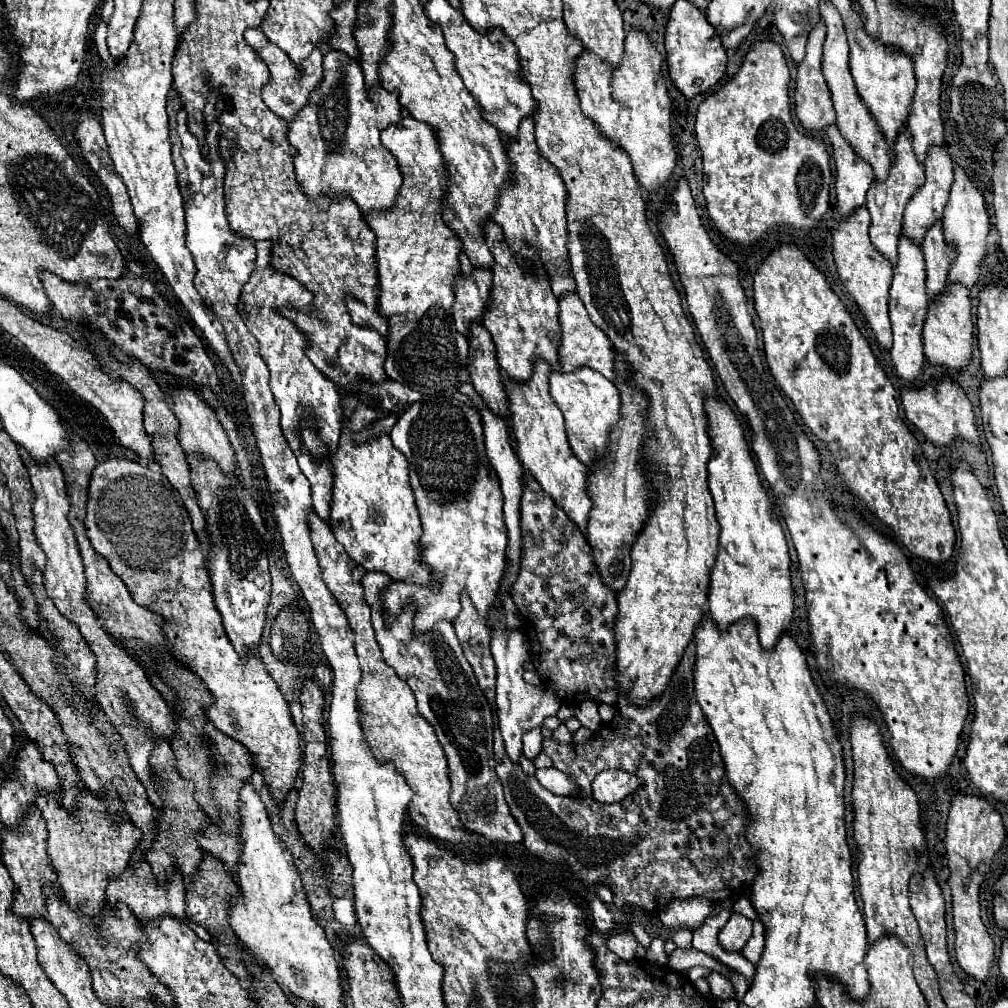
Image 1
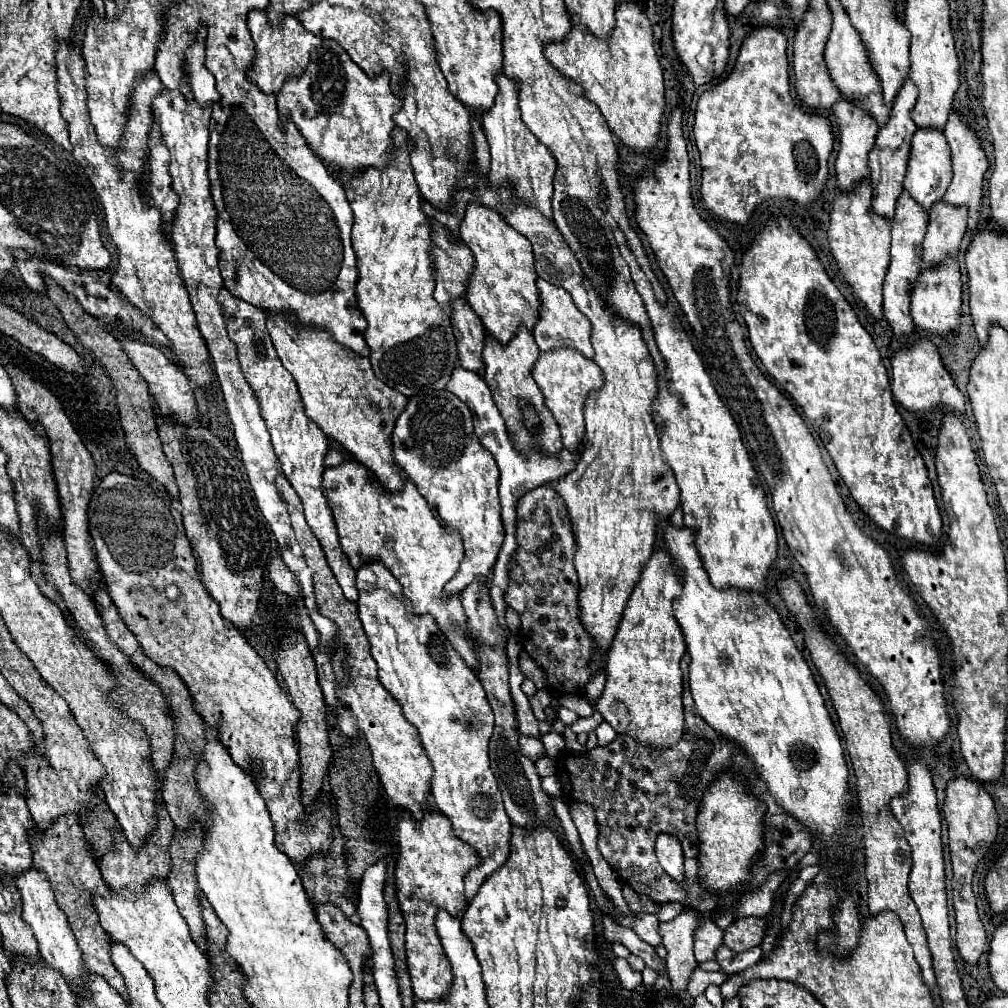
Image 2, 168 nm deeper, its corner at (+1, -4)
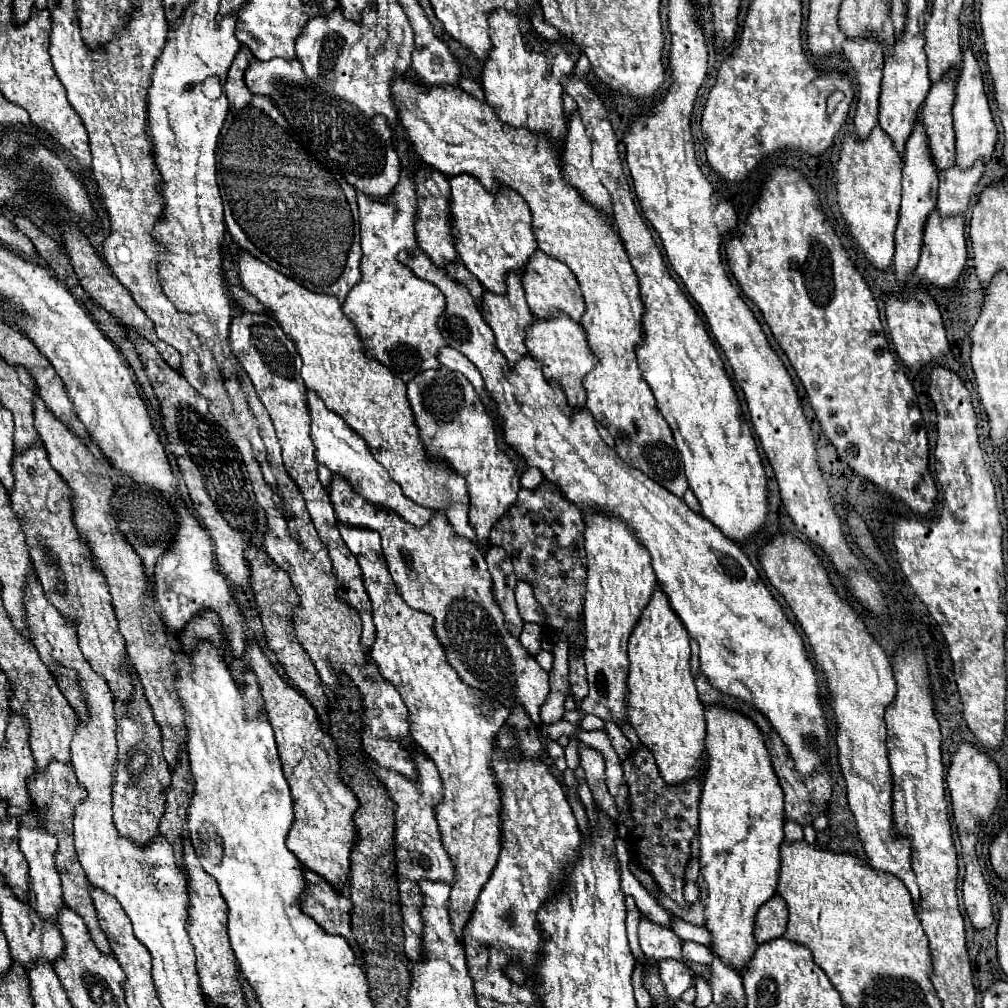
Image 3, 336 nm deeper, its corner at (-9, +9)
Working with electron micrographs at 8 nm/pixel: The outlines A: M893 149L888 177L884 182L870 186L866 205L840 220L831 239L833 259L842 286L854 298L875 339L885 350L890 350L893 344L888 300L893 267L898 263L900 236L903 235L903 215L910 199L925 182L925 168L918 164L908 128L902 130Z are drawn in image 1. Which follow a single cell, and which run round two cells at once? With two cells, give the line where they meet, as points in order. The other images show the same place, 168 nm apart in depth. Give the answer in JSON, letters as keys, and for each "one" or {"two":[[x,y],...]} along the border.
{"A":{"two":[[865,206],[870,215],[868,238],[871,244],[892,267]]}}

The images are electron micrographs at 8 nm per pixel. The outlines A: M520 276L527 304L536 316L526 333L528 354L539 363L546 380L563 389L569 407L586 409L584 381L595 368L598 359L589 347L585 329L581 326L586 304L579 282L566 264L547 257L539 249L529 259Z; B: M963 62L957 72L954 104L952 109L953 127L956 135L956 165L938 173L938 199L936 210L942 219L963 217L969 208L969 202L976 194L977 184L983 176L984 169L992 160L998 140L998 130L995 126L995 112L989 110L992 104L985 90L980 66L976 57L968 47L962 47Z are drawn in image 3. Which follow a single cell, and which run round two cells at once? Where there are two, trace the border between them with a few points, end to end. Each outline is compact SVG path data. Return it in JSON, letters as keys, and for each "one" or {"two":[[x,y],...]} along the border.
{"A":{"two":[[535,317],[547,319],[561,313],[580,323]]},"B":{"two":[[986,164],[978,161],[966,170],[956,165]]}}

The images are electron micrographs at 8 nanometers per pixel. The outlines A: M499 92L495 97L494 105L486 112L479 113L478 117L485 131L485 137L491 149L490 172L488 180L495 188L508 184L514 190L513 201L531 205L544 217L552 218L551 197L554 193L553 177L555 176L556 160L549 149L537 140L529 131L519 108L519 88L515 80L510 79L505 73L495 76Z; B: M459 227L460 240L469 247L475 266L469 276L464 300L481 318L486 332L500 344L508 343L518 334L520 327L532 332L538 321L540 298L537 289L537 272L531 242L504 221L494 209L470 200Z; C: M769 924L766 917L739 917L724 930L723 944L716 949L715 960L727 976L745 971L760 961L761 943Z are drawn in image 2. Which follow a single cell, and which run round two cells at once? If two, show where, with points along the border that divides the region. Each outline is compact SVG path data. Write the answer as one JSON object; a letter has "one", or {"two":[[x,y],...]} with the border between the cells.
{"A":"one","B":"one","C":{"two":[[723,944],[737,951],[759,946]]}}

